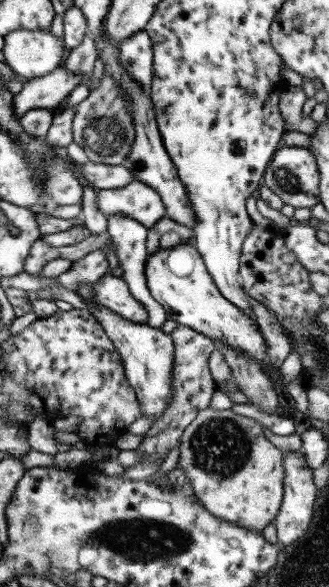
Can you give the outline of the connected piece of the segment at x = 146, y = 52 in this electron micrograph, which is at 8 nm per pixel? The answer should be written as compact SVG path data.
M145 30L119 44L119 61L123 63L123 69L141 88L149 91L153 81L153 55L153 40Z

